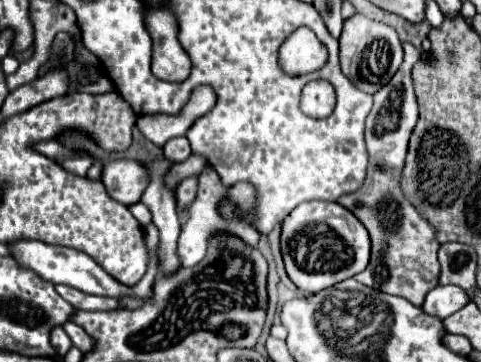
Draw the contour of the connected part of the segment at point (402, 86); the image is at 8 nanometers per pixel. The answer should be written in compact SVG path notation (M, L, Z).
M404 43L404 61L390 83L374 95L374 107L366 119L366 145L370 153L366 181L360 191L340 197L338 203L352 211L372 237L372 261L368 263L368 269L358 273L354 279L388 295L400 295L418 307L424 303L428 291L438 285L440 263L436 253L440 243L436 239L436 229L416 211L400 189L408 141L418 121L418 103L410 77L416 61L418 49Z

